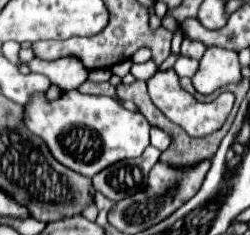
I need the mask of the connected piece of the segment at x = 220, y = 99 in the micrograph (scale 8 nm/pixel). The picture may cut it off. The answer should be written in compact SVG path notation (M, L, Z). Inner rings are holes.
M174 69L156 71L156 75L150 77L146 83L148 83L148 95L150 95L152 103L154 103L172 123L180 125L190 137L204 137L204 135L210 135L210 133L218 131L218 129L224 125L224 121L226 121L226 117L228 117L228 113L230 113L230 109L232 109L232 103L234 103L234 95L228 93L228 91L220 93L212 103L202 103L202 101L198 101L194 95L190 95L186 89L182 89L180 77L178 77L178 73L176 73Z

